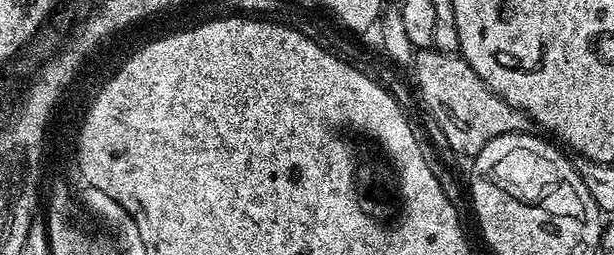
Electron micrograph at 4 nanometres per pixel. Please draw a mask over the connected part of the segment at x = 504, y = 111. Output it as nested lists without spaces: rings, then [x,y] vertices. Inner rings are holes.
[[[435,49],[417,50],[413,56],[411,73],[417,77],[415,90],[429,109],[428,117],[439,124],[447,138],[448,149],[457,154],[476,156],[495,136],[523,134],[534,129],[535,124],[523,111],[515,109],[495,91],[457,54],[444,54]]]

